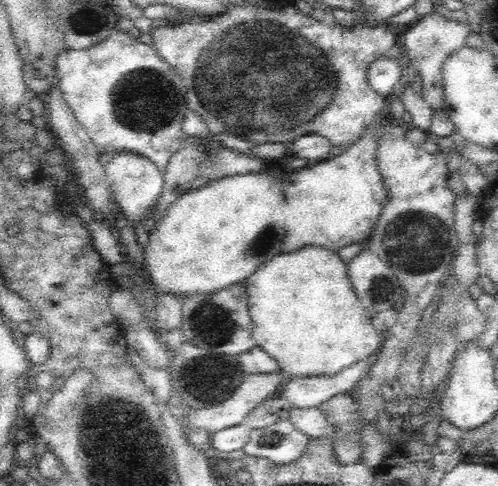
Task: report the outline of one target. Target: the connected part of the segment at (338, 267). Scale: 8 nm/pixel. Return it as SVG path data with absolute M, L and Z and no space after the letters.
M306 247L272 258L252 274L243 285L248 293L248 309L256 347L262 348L288 376L336 376L361 360L371 358L379 350L383 335L374 329L371 318L361 306L347 274L347 265L336 252Z

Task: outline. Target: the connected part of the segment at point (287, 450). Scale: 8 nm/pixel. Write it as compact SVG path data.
M290 419L278 420L266 428L251 430L243 450L246 455L265 458L274 464L288 464L302 456L310 439Z

